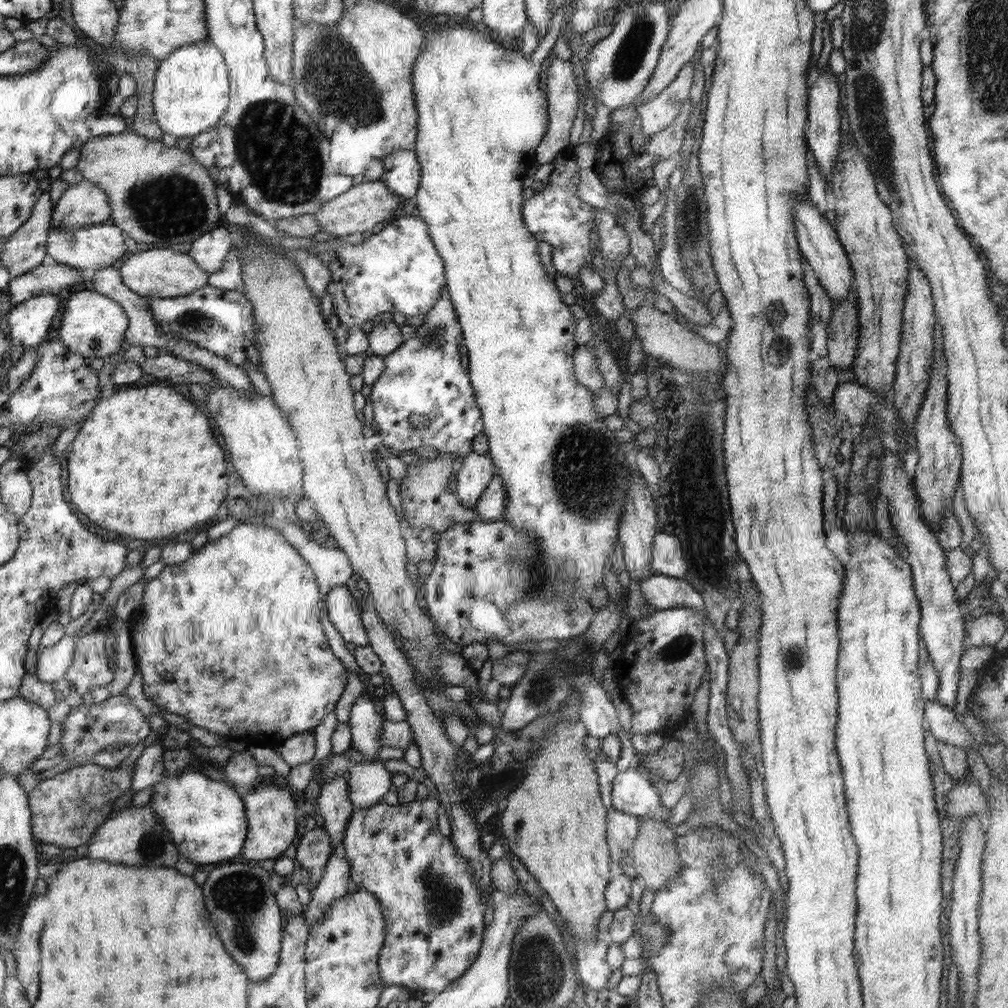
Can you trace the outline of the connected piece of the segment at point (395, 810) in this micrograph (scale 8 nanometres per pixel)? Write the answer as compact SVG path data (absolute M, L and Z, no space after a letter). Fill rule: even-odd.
M431 796L410 803L398 803L398 806L388 806L386 802L380 802L372 808L354 810L348 820L348 827L344 831L344 839L342 839L345 857L350 863L350 880L356 884L359 890L368 890L374 896L378 896L377 901L382 902L381 909L386 910L385 922L390 922L390 934L386 934L386 946L382 946L382 958L377 960L377 962L382 962L382 982L386 982L387 987L404 986L410 991L414 990L414 998L419 998L424 1003L430 1003L441 993L444 993L446 988L473 966L473 962L480 954L481 944L484 942L484 932L489 917L485 900L490 898L490 891L487 888L482 888L482 884L478 883L478 876L474 875L474 869L470 869L470 863L460 855L453 840L450 837L442 836L439 831L437 810L441 805L437 797Z

